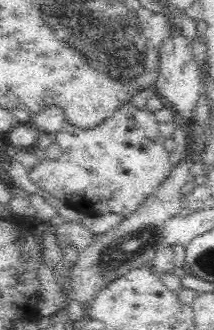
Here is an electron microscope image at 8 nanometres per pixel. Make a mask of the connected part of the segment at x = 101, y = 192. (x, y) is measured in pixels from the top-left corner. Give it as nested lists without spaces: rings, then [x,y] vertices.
[[[130,102],[90,130],[65,122],[52,139],[60,146],[60,155],[57,159],[38,159],[28,170],[28,178],[84,215],[113,213],[126,219],[156,191],[172,167],[156,116]]]

